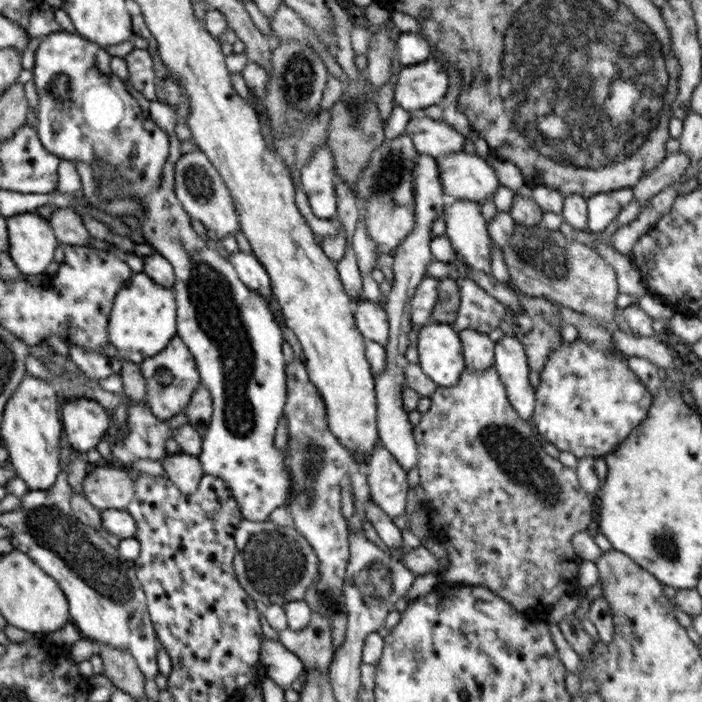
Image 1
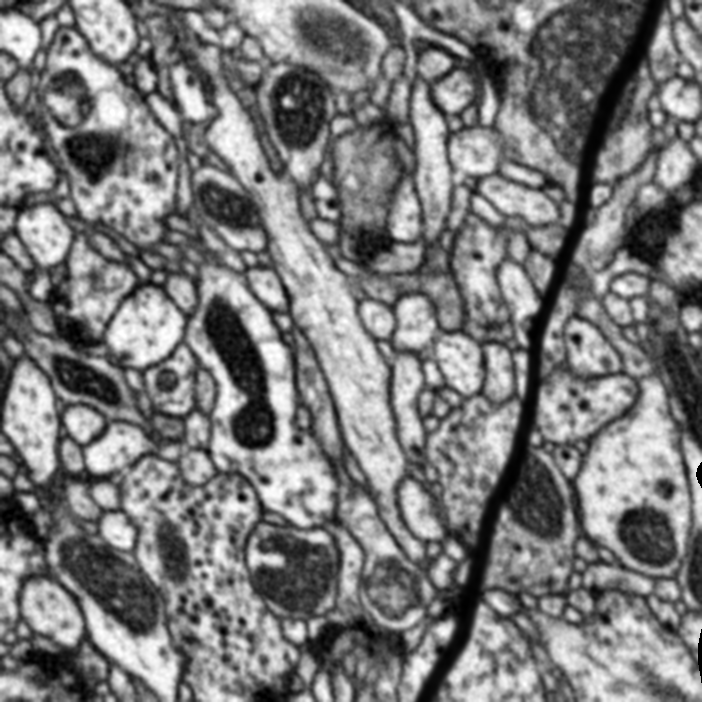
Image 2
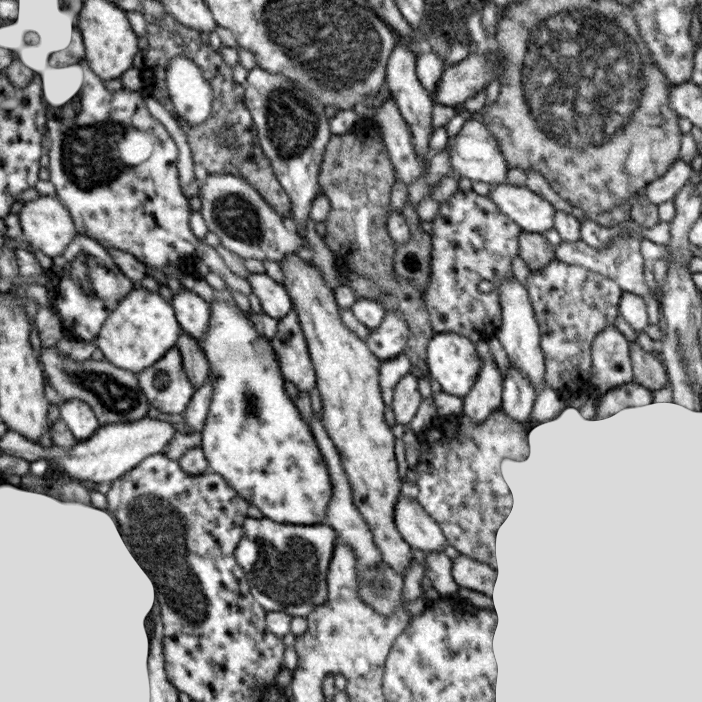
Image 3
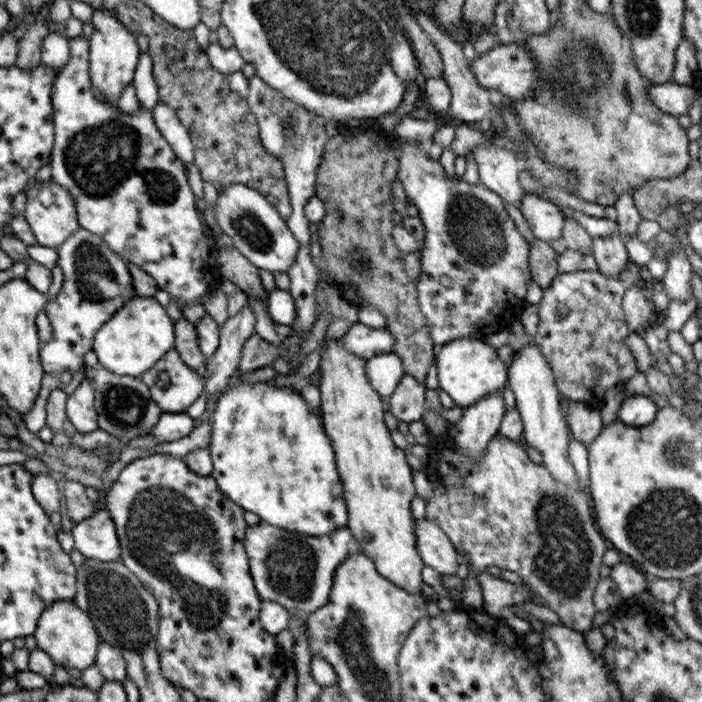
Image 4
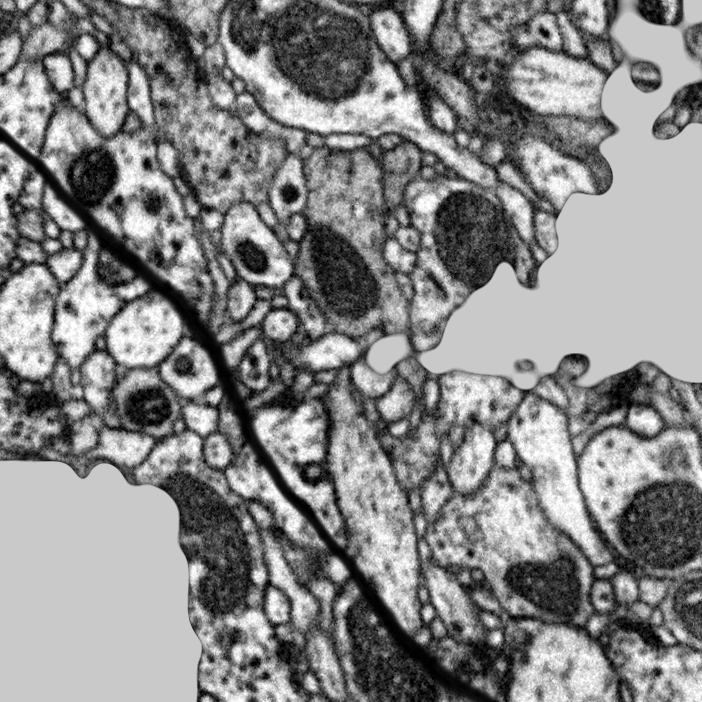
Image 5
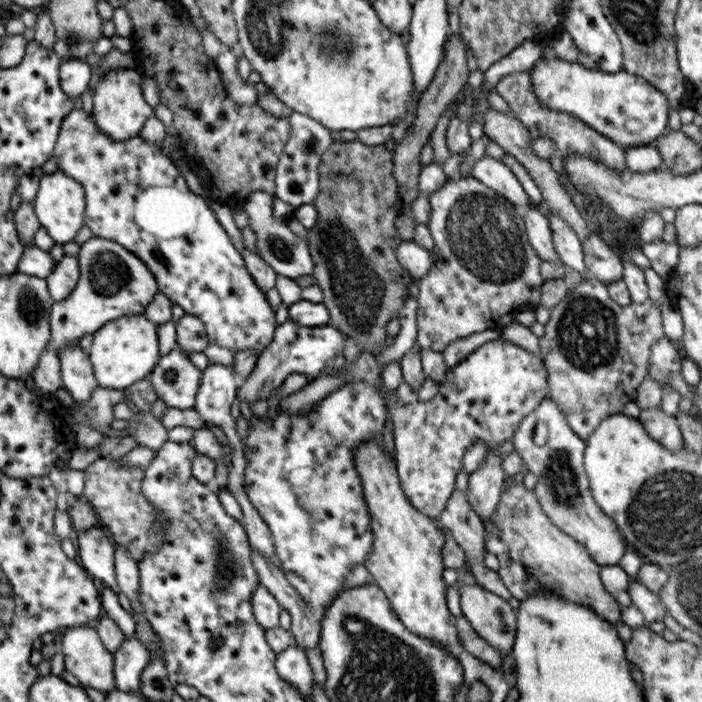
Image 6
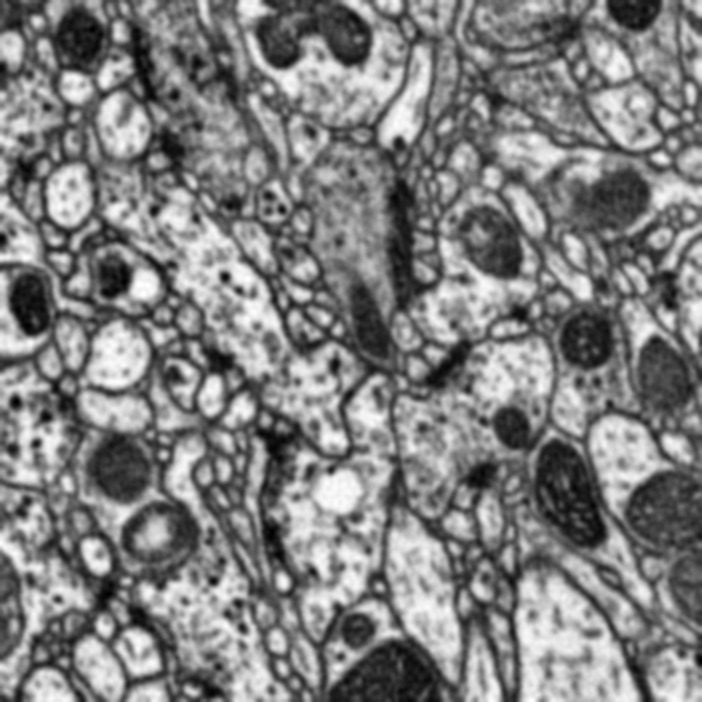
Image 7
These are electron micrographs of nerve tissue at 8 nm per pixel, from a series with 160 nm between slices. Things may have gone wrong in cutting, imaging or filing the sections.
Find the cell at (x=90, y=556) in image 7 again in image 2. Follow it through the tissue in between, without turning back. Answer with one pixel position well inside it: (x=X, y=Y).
(x=116, y=528)

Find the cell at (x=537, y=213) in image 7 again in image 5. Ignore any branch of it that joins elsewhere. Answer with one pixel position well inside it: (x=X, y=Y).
(x=311, y=61)

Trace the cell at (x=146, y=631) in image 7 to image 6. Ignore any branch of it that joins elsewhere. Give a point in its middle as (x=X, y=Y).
(x=132, y=658)

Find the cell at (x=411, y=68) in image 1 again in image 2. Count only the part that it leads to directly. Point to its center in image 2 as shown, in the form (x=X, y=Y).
(x=459, y=89)

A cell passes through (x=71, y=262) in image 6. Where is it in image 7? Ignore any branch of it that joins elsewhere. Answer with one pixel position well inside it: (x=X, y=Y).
(x=80, y=284)

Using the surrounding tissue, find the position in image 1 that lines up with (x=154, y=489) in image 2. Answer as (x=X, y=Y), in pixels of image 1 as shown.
(x=149, y=487)

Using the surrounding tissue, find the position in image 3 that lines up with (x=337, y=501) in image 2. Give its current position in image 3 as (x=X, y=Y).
(x=321, y=496)

